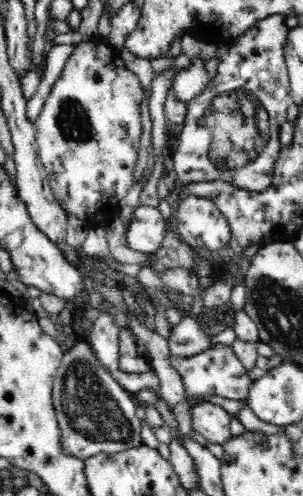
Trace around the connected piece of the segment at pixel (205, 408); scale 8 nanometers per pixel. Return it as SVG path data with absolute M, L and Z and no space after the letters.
M201 402L191 408L191 426L209 442L222 445L233 435L230 433L231 418L223 407L211 402Z

